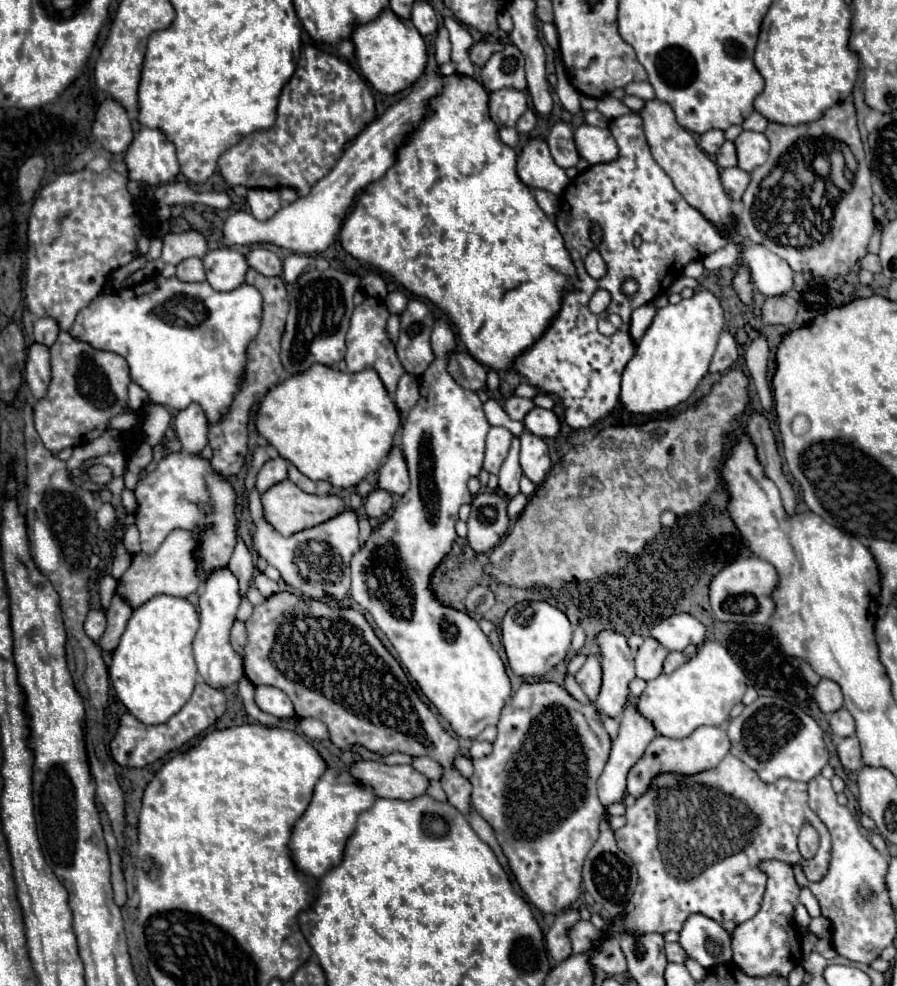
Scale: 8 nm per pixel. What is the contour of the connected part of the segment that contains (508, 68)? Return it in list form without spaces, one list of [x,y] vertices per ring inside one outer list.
[[[506,44],[504,50],[494,52],[480,72],[480,80],[488,92],[500,88],[526,90],[524,56],[514,44]]]

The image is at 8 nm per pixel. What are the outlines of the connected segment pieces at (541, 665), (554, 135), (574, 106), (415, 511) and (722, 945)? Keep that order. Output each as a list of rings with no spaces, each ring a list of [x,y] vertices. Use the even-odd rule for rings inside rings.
[[[520,602],[512,606],[502,620],[502,644],[506,648],[510,668],[516,676],[546,676],[566,658],[570,640],[572,626],[568,618],[548,602]]]
[[[556,122],[548,134],[548,146],[552,152],[552,158],[560,168],[576,166],[580,156],[574,146],[574,132],[566,122]]]
[[[556,64],[556,76],[558,76],[558,86],[556,86],[556,92],[560,96],[560,102],[562,106],[568,110],[568,112],[578,112],[580,110],[580,100],[578,100],[578,90],[568,82],[568,76],[566,76],[566,70],[562,66]]]
[[[436,320],[432,332],[434,362],[422,374],[420,400],[404,418],[402,426],[402,450],[406,456],[410,472],[410,490],[400,498],[396,508],[386,520],[382,520],[368,540],[352,556],[352,586],[350,596],[364,610],[368,610],[376,626],[388,636],[390,644],[400,656],[401,666],[417,683],[426,698],[438,708],[438,712],[450,722],[454,732],[462,738],[474,740],[486,726],[496,726],[504,702],[510,698],[510,680],[498,652],[488,642],[488,636],[480,630],[478,622],[466,612],[446,606],[438,600],[432,590],[432,576],[440,562],[450,554],[458,534],[454,524],[458,520],[458,508],[470,504],[472,496],[468,492],[468,480],[478,476],[484,460],[484,440],[490,424],[484,416],[482,402],[472,390],[460,388],[452,376],[446,372],[448,354],[454,350],[456,340],[446,320]]]
[[[692,914],[680,932],[680,946],[700,966],[712,968],[732,962],[730,934],[712,918]]]

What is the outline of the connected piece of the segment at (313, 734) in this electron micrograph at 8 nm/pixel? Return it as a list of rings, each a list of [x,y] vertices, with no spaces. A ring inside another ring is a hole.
[[[304,718],[304,720],[300,720],[300,728],[312,740],[324,740],[324,738],[328,738],[326,726],[320,720],[316,720],[316,718]]]

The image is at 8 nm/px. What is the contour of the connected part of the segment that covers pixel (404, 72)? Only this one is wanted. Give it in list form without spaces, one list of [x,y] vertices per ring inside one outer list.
[[[384,8],[376,20],[364,26],[356,26],[352,32],[352,44],[354,58],[362,76],[382,94],[396,94],[416,82],[428,60],[426,44],[416,26],[412,26],[410,20],[392,14],[390,8]]]

